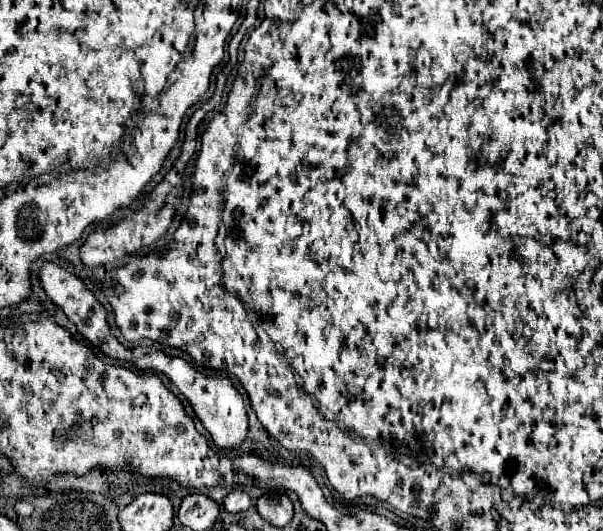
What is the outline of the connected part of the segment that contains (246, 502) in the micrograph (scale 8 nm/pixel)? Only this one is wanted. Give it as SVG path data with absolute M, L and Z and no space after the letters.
M232 491L232 493L228 493L228 495L222 499L222 509L228 511L228 513L246 511L250 505L252 505L250 497L244 495L242 491Z

